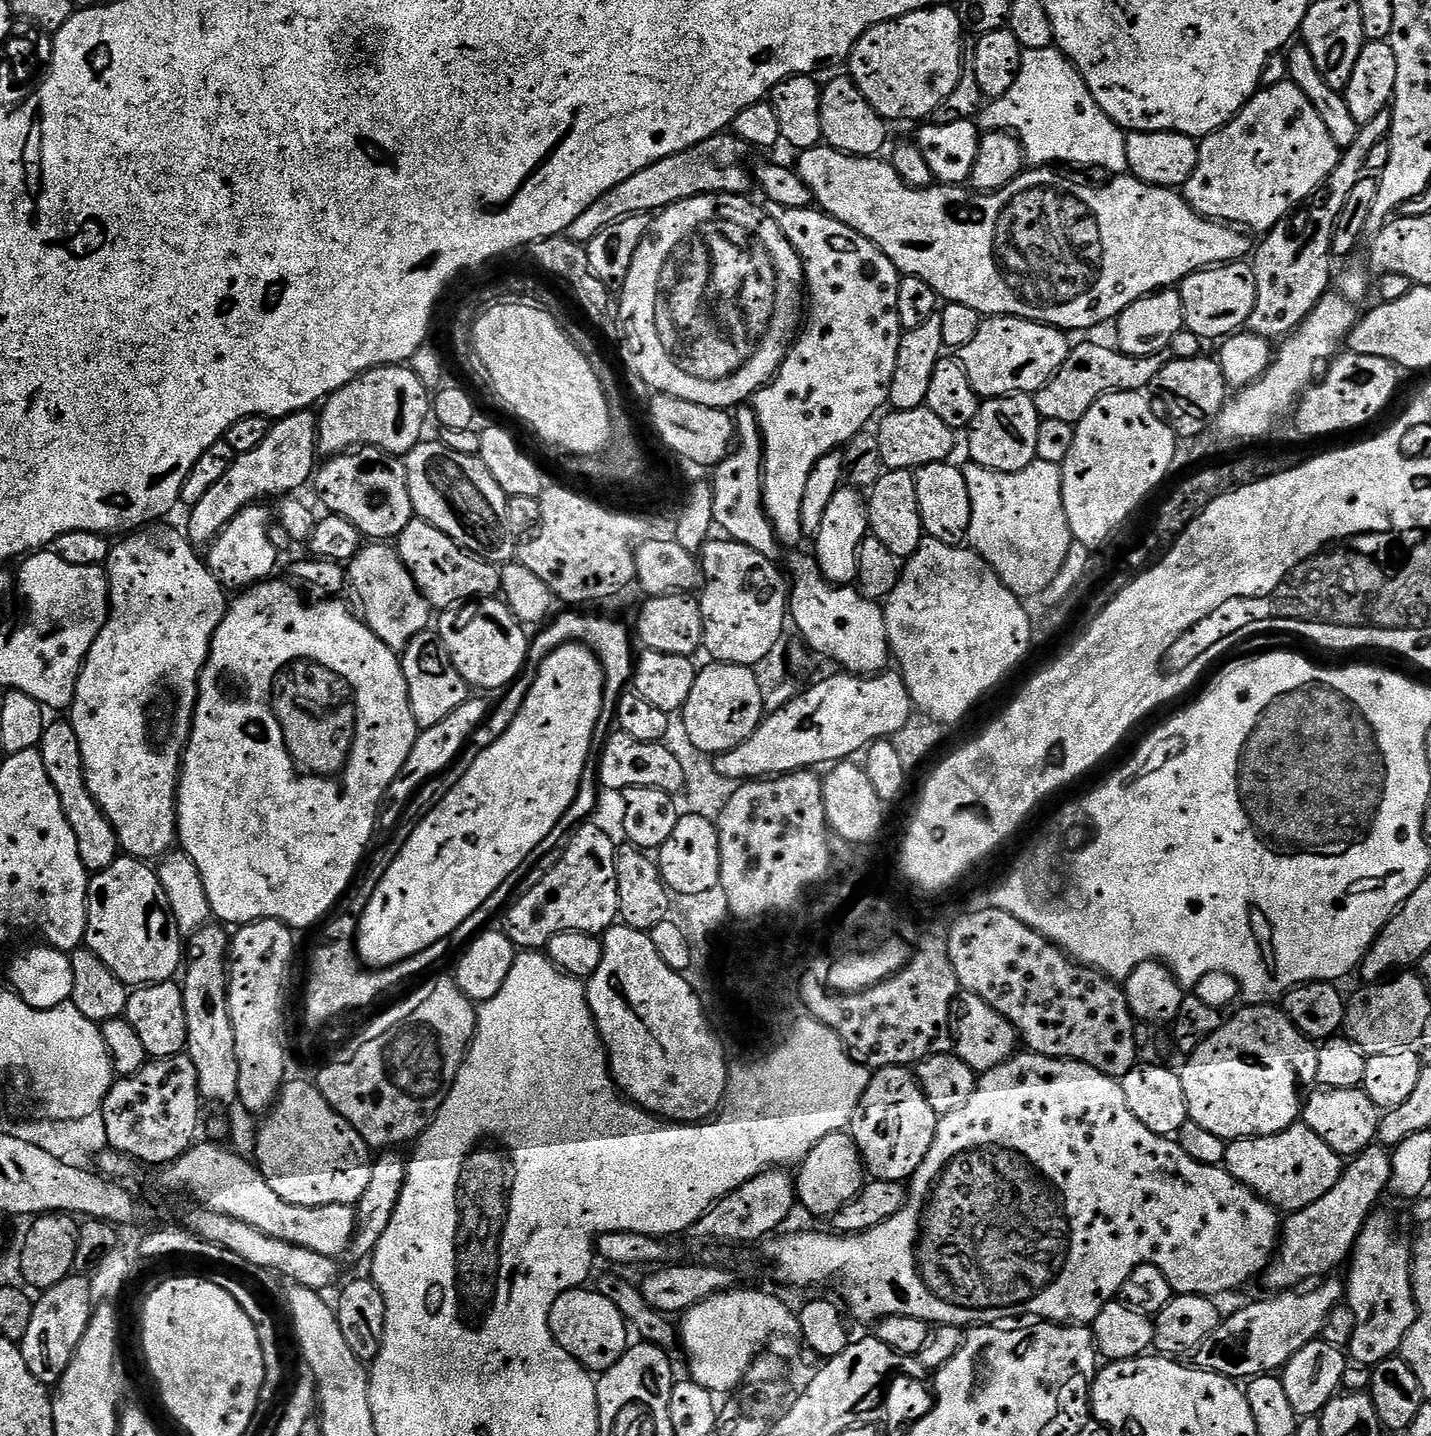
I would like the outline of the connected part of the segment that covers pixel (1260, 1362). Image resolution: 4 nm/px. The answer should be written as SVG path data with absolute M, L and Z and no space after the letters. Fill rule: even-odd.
M1336 1278L1321 1281L1318 1288L1308 1292L1282 1290L1274 1297L1254 1302L1221 1321L1207 1338L1189 1353L1189 1361L1196 1368L1220 1373L1235 1380L1249 1380L1255 1376L1271 1375L1289 1362L1306 1344L1317 1340L1323 1333L1330 1310L1339 1307L1345 1297L1343 1283ZM1240 1343L1240 1356L1226 1356L1226 1349Z

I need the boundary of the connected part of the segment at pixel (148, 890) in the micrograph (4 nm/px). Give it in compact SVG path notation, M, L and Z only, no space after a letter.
M127 854L89 879L88 929L84 939L88 951L93 952L125 986L167 984L182 968L182 934L172 917L157 869Z

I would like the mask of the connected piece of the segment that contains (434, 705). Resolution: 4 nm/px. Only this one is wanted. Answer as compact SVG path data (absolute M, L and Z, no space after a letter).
M432 630L420 632L402 649L400 665L406 678L410 710L414 714L417 729L438 726L438 722L454 714L458 706L462 706L470 699L468 683L464 681L462 674L458 674L458 670L454 670L441 637L435 636Z

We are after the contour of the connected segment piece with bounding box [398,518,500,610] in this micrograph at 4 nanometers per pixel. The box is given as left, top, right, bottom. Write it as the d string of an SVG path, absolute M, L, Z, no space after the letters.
M413 518L410 526L406 526L398 538L398 551L400 561L414 578L429 609L452 608L463 600L476 600L479 596L492 596L500 592L500 568L497 565L465 552L424 520Z

